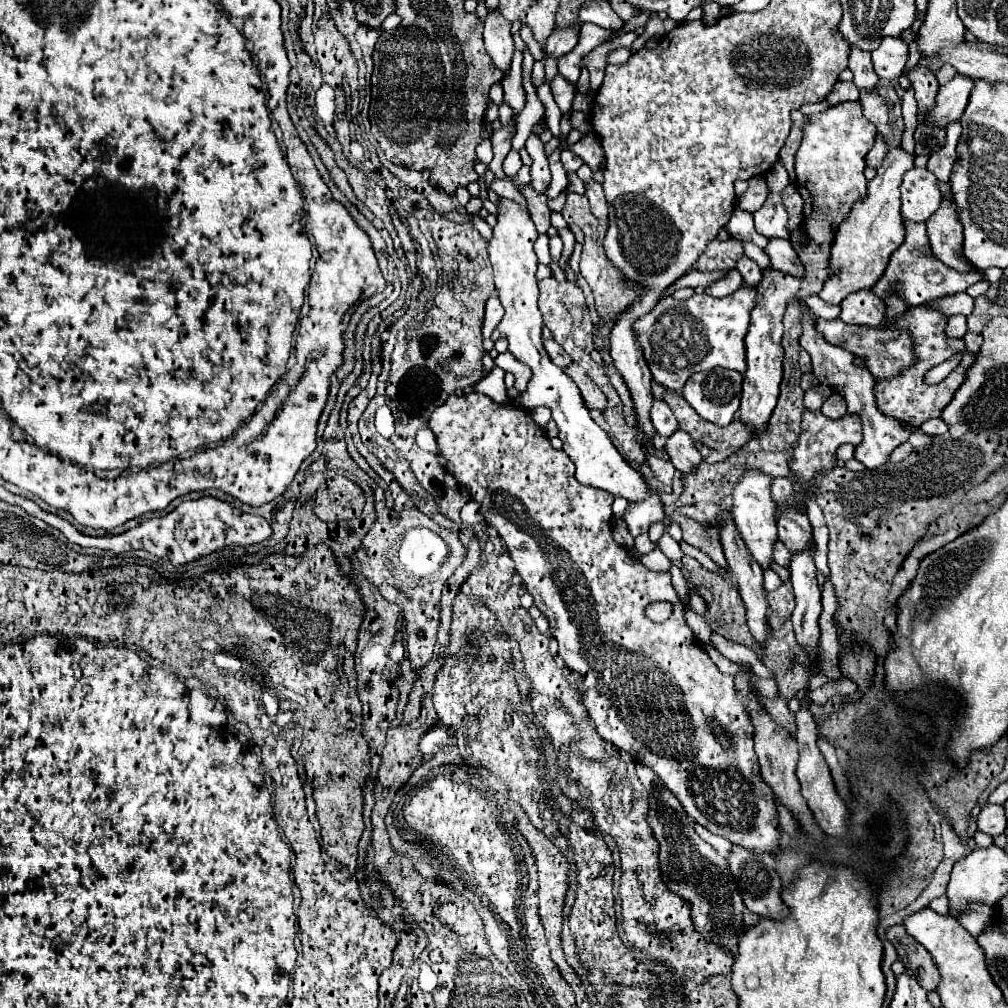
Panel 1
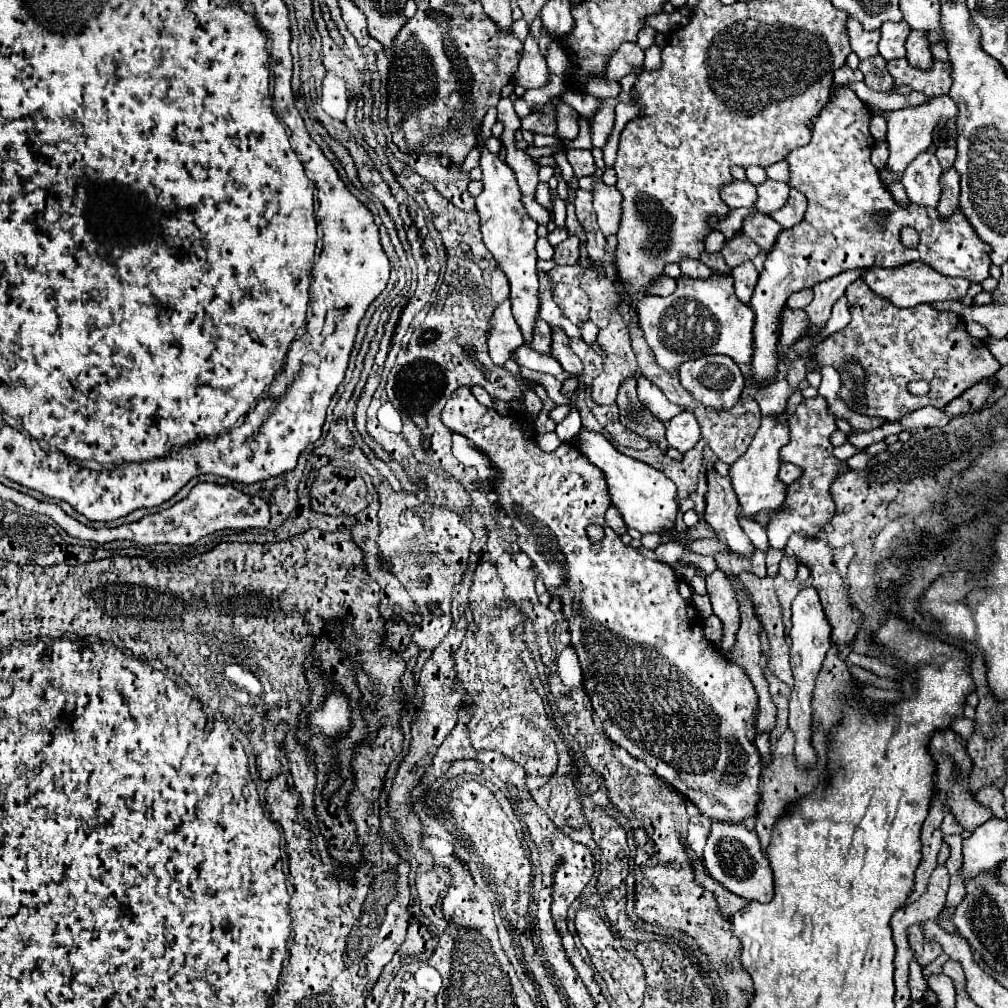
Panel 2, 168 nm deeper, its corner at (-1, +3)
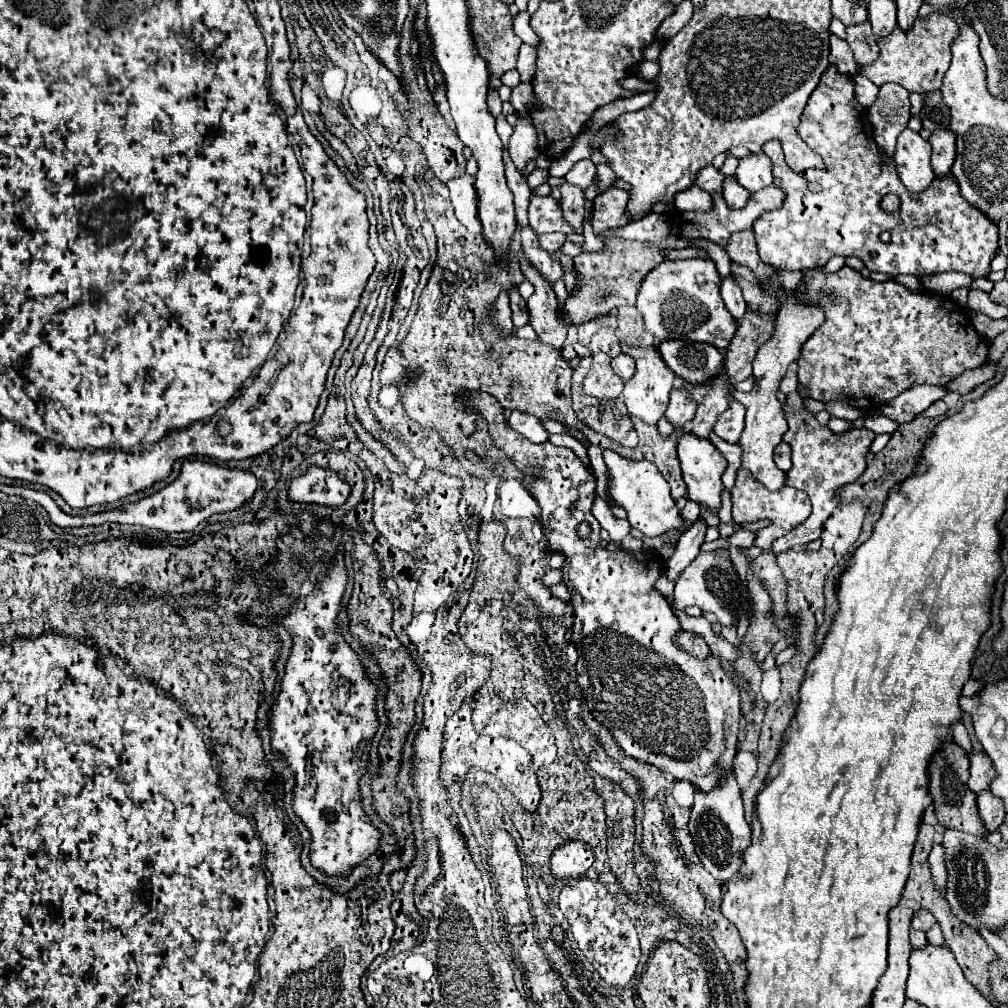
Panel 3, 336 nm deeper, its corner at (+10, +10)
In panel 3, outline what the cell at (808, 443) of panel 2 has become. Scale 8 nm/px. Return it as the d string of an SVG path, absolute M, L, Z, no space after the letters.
M797 391L787 395L787 401L783 403L783 411L785 411L785 417L789 423L789 429L783 435L783 441L793 449L793 467L787 473L787 485L805 491L811 499L813 511L809 515L809 519L805 519L805 523L799 523L793 531L789 531L787 535L783 535L781 539L777 539L771 545L771 551L775 555L779 555L781 551L803 547L805 543L819 539L819 535L823 531L823 521L839 505L835 491L845 483L853 483L865 471L865 465L867 465L865 457L867 457L869 445L875 437L875 433L867 431L865 427L853 428L845 435L831 433L829 427L821 427L817 423L815 415L811 411L807 411L807 407L803 405L803 399Z

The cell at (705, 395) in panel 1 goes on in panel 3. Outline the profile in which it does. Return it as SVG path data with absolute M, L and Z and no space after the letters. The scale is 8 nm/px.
M669 339L661 341L657 349L667 367L689 385L709 383L723 367L723 353L707 343Z

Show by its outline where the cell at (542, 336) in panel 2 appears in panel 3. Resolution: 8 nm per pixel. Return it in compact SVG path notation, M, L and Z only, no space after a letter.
M517 289L509 291L509 299L511 299L511 311L513 311L513 325L515 329L523 327L529 323L529 309L527 309L527 301L519 295Z

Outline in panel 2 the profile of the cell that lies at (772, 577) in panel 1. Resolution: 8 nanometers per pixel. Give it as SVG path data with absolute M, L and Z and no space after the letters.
M756 549L751 558L751 570L759 578L765 578L767 576L766 555L759 549Z

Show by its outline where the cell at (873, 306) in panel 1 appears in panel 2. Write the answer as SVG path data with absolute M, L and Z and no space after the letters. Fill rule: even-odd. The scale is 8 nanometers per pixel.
M860 278L848 286L846 298L848 298L852 322L844 330L830 334L826 340L822 340L818 344L816 364L814 364L814 360L810 360L806 364L806 370L820 372L822 366L834 366L842 380L838 396L854 412L860 412L864 416L878 416L882 420L898 420L904 414L914 412L924 406L944 408L948 402L958 398L962 392L966 392L968 388L972 388L974 384L978 384L986 378L992 378L1000 370L1000 362L990 354L986 344L978 338L972 338L966 332L964 320L954 312L940 312L940 310L934 310L930 304L908 308L908 310L898 308L892 302L888 302L886 298L874 294L868 288L868 284ZM848 362L858 362L866 372L866 384L864 384L864 392L862 392L864 402L860 406L858 406L858 388L860 386L856 386L856 382L852 378L848 378L848 372L844 370L844 364L848 364ZM912 380L926 380L930 384L930 392L924 396L912 396L908 392L908 382L912 382Z

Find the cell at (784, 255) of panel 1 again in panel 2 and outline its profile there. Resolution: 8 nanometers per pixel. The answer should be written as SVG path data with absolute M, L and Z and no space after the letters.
M754 210L742 226L742 232L752 238L764 252L770 250L770 246L774 246L778 234L780 234L782 226L778 222L774 222L768 214L762 214L758 210Z

